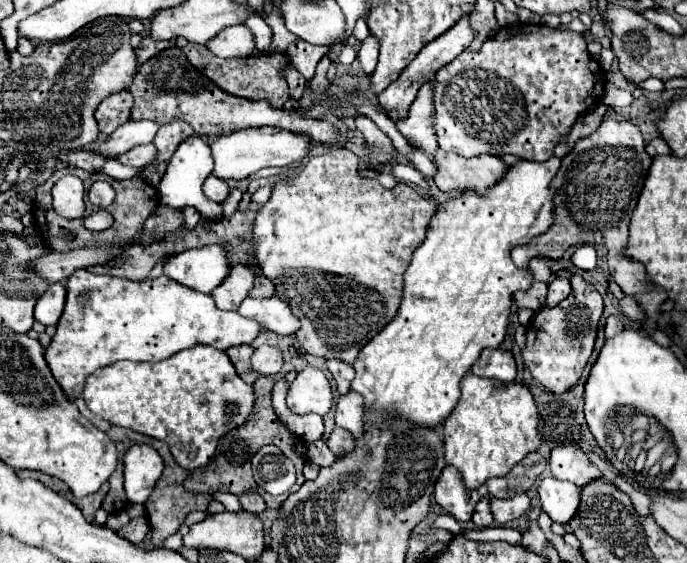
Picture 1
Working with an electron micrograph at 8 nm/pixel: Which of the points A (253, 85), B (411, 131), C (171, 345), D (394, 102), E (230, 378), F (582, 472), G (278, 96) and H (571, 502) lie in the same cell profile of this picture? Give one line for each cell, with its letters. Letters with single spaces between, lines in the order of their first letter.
A G
B
C
D
E
F
H

